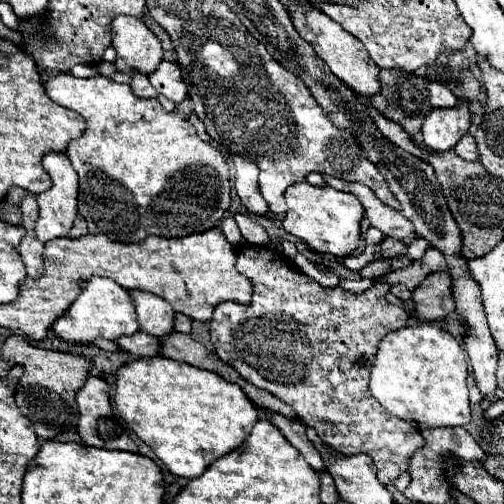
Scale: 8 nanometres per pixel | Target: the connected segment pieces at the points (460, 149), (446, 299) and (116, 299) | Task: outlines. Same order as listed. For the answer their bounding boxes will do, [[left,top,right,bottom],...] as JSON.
[[453,135,479,161],[413,273,455,321],[53,277,139,343]]

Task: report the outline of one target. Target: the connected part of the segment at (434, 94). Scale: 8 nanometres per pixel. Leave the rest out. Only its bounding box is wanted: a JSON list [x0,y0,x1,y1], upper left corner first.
[427,81,459,107]

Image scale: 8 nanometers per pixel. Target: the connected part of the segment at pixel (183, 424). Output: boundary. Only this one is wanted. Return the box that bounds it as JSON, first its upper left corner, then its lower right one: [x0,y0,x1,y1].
[115,357,259,479]

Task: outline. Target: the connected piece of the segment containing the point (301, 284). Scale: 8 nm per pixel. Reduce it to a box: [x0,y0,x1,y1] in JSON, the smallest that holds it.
[211,245,425,485]

